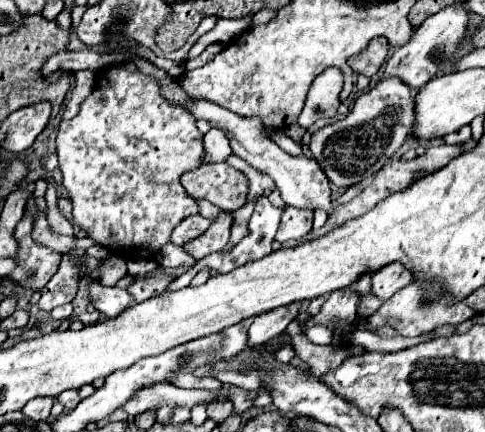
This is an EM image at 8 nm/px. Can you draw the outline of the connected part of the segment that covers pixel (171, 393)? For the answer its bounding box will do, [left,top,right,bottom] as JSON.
[121,384,227,416]

